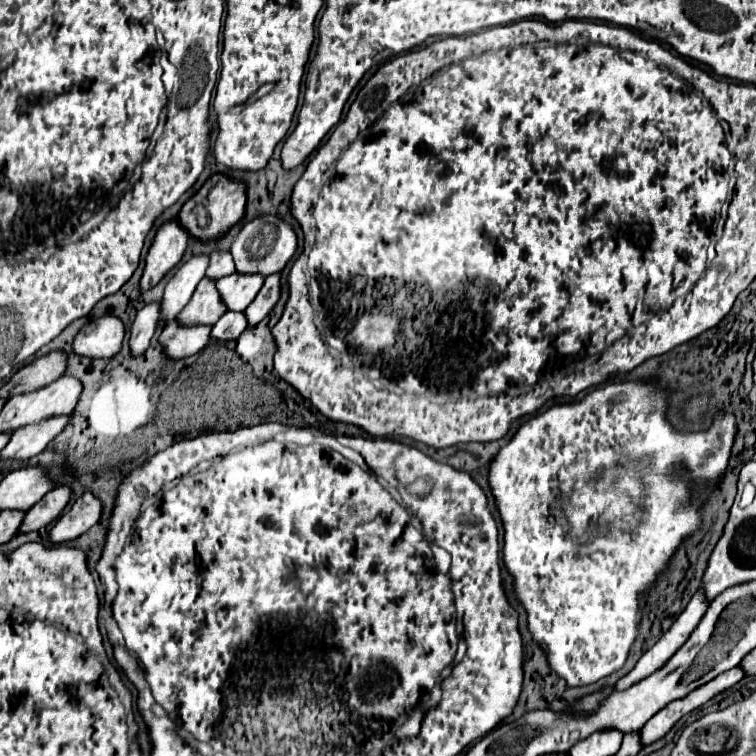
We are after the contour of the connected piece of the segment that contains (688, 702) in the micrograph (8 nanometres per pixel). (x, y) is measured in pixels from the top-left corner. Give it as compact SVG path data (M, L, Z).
M733 668L733 670L729 670L729 672L723 672L723 674L717 676L715 680L711 680L711 682L699 686L695 692L691 692L691 694L685 696L683 700L675 700L675 702L667 704L667 708L659 710L659 712L643 726L643 730L641 730L643 746L649 746L649 744L661 740L661 738L673 728L673 724L675 724L681 716L693 712L695 708L699 708L701 704L705 704L707 700L711 700L711 698L717 696L719 692L729 690L729 688L731 688L733 684L737 684L741 678L743 678L743 670L741 670L741 668Z

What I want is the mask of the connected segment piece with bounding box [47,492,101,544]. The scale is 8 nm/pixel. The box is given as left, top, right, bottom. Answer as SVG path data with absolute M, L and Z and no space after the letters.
M85 492L73 506L71 510L63 512L55 522L53 528L49 530L47 538L51 544L63 544L69 542L83 532L87 532L93 524L97 524L101 518L101 502L91 494Z

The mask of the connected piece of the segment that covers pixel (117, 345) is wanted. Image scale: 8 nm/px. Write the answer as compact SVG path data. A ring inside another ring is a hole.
M101 316L85 324L75 340L73 352L83 358L111 358L121 350L123 324L115 316Z

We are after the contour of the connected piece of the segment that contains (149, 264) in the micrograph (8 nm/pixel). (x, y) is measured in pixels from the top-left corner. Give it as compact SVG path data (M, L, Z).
M177 220L167 222L165 226L159 228L149 248L149 254L145 258L145 270L141 276L141 292L147 292L153 286L157 286L161 278L181 262L183 252L187 248L187 240L189 240L189 234L179 226Z

